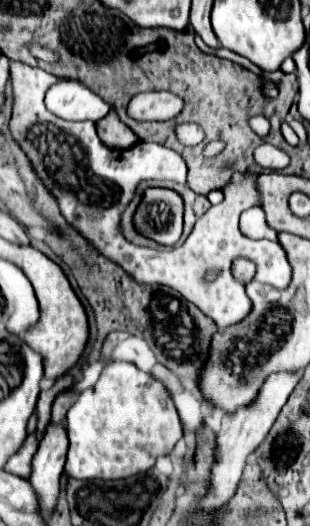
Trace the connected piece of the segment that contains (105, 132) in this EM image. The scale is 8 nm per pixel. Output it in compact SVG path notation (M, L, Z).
M110 110L104 120L98 120L96 128L98 128L100 140L108 148L132 148L132 144L138 142L136 134L124 122L118 120L114 110Z

